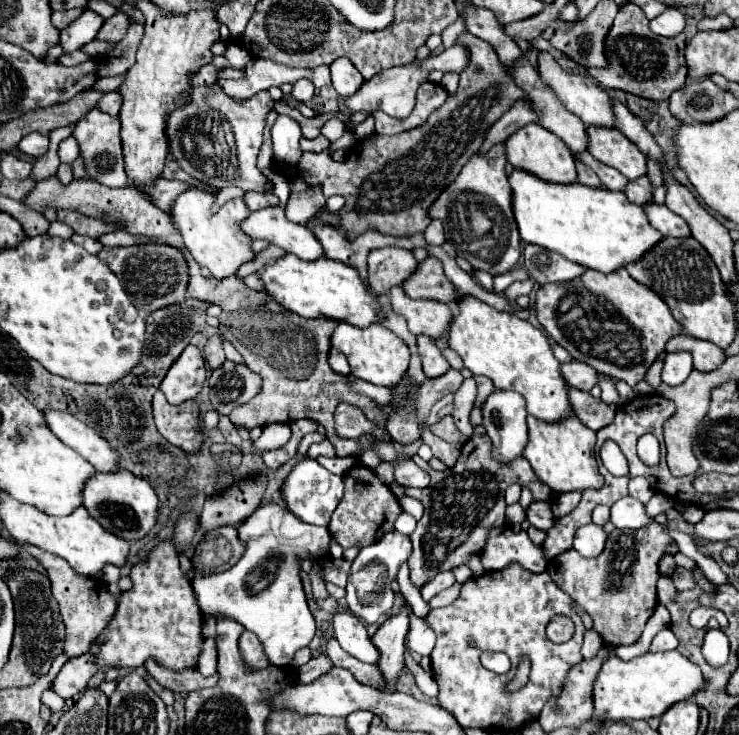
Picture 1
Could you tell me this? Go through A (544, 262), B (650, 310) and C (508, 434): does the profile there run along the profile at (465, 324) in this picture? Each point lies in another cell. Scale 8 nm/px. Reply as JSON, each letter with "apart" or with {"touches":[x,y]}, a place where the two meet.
{"A":"apart","B":{"touches":[545,333]},"C":{"touches":[519,394]}}

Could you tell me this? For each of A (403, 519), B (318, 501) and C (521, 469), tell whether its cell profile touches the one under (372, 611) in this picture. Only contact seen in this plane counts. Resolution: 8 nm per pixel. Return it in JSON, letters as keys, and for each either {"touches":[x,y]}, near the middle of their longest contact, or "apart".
{"A":{"touches":[401,532]},"B":"apart","C":{"touches":[411,547]}}

